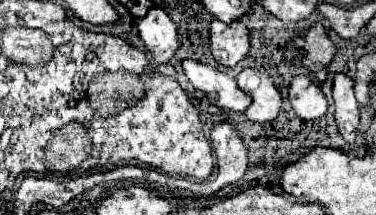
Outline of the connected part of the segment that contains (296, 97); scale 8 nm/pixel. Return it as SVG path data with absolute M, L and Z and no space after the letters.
M294 77L288 89L292 109L302 119L318 119L326 113L328 103L312 77Z

